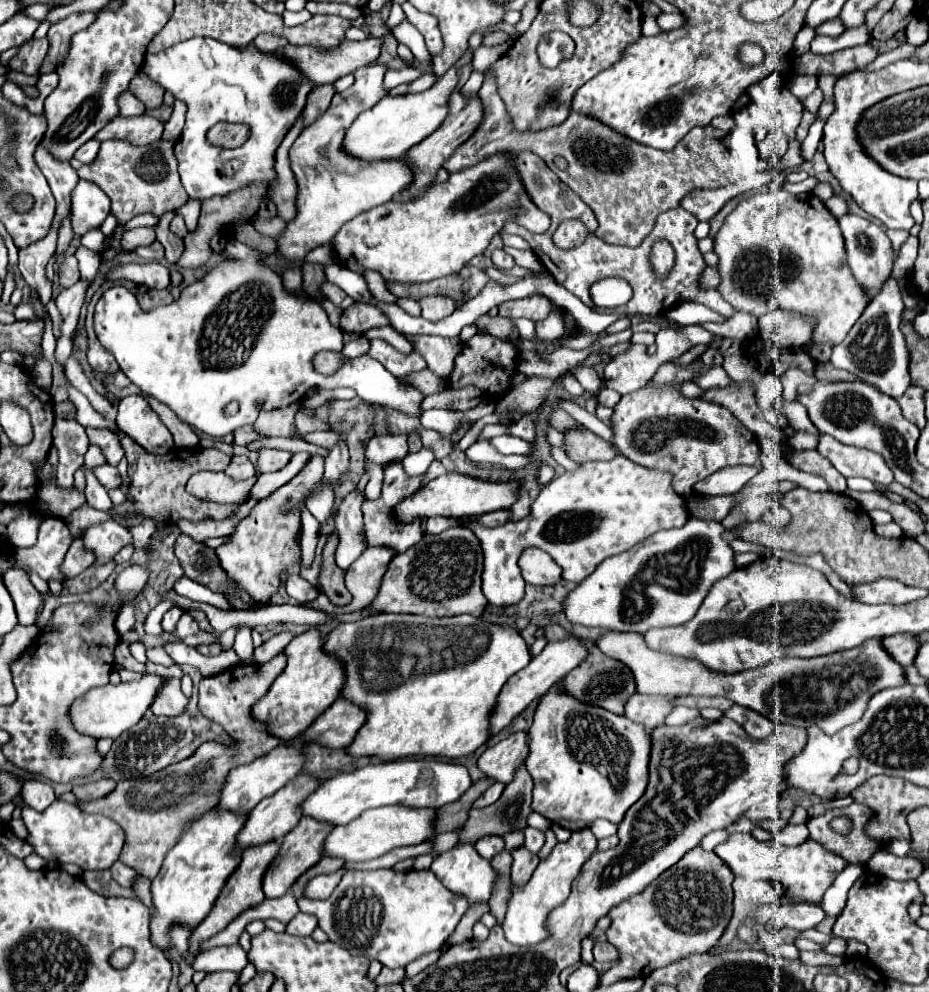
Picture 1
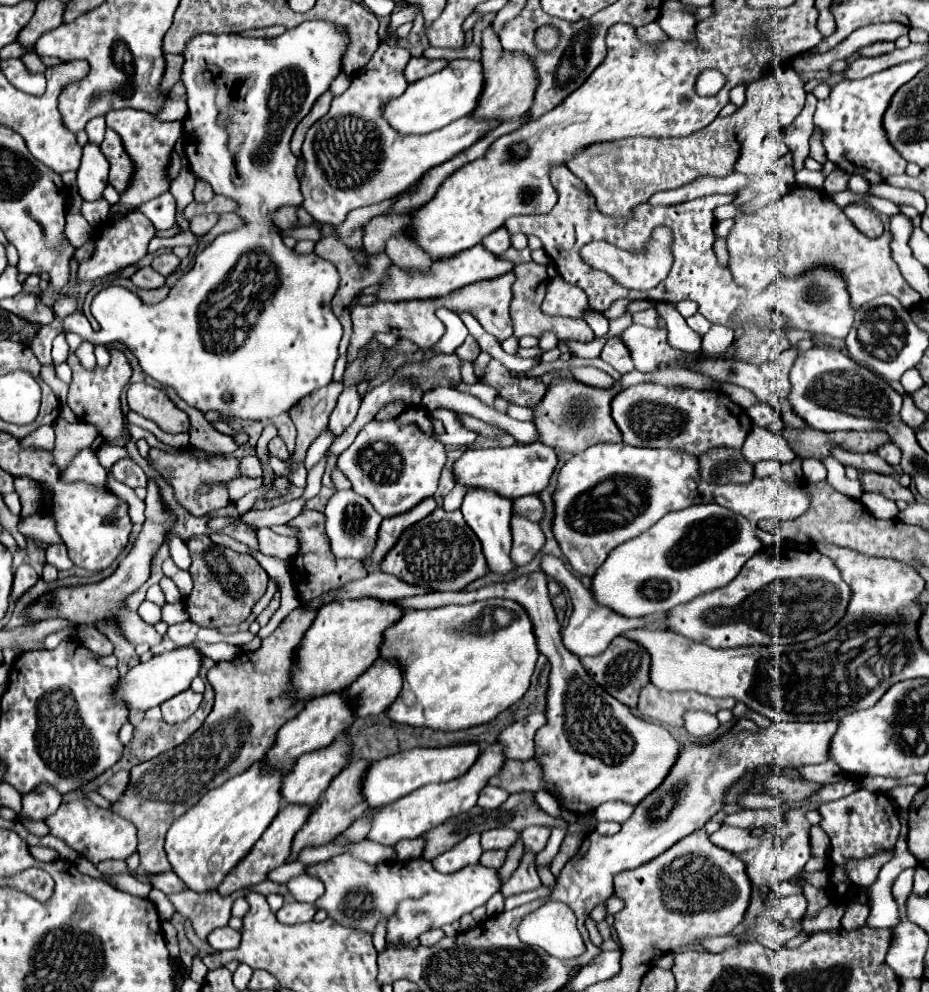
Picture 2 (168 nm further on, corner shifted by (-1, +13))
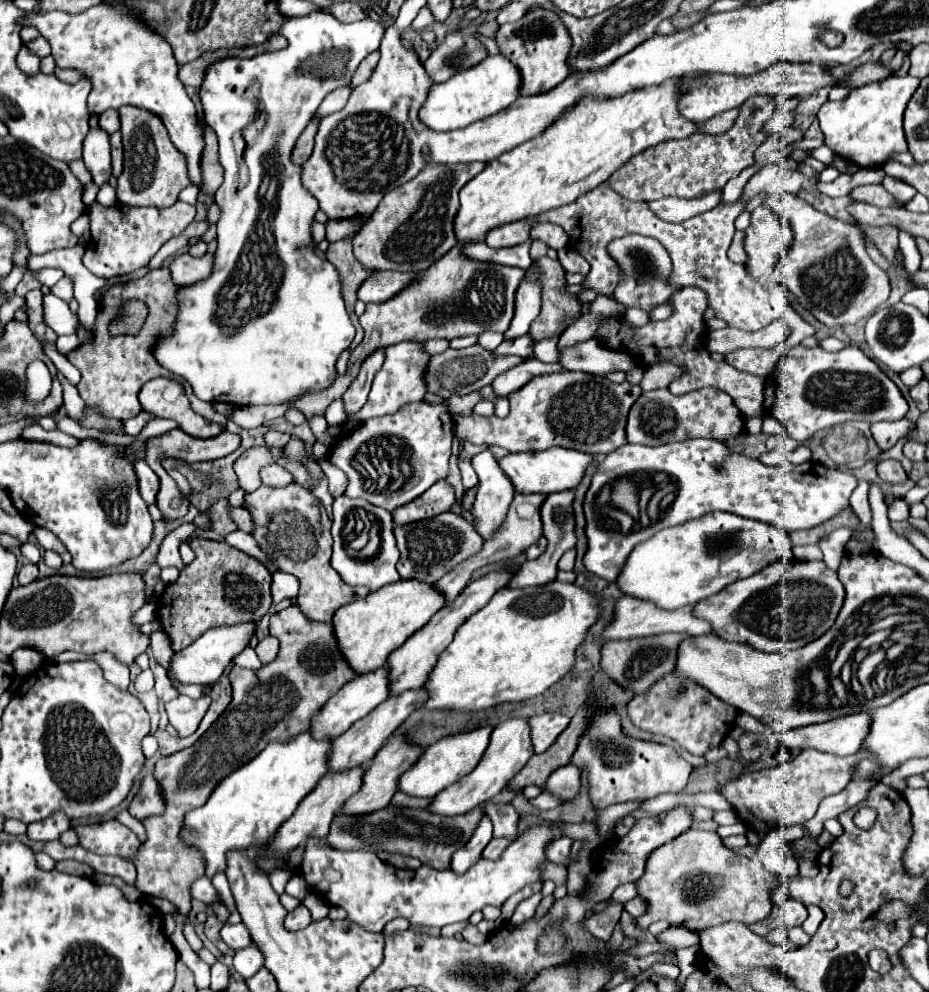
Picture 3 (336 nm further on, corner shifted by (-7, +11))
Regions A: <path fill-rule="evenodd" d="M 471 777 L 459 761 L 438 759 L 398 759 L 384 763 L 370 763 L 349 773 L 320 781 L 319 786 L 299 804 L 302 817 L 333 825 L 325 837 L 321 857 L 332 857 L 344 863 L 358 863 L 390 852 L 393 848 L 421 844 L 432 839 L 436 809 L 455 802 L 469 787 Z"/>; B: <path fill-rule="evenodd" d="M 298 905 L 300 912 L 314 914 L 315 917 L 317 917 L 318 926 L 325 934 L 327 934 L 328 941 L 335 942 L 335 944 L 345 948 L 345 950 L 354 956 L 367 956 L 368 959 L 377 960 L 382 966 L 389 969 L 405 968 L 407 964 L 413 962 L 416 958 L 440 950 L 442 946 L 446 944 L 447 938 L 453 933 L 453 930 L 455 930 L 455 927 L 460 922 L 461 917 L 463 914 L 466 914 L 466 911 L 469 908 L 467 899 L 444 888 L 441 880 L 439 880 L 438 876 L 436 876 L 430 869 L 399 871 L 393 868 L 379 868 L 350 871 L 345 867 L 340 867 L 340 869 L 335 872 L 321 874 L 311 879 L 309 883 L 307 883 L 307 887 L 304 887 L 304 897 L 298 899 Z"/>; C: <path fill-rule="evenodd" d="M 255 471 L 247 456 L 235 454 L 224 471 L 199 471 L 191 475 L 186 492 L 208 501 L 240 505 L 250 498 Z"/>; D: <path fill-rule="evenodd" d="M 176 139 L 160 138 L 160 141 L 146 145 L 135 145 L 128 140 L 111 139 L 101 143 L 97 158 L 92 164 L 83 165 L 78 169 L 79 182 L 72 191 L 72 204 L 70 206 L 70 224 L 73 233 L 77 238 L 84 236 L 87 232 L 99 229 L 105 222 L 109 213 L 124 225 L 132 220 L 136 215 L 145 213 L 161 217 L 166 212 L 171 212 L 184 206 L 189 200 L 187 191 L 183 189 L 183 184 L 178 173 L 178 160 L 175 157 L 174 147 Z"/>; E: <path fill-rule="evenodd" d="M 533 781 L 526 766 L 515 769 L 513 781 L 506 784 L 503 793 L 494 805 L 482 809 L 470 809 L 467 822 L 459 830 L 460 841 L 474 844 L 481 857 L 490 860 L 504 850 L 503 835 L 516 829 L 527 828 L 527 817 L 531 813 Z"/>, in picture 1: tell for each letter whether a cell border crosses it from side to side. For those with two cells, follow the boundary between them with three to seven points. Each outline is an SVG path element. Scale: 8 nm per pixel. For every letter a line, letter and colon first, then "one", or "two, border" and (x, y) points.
A: two, border (435, 809), (401, 804), (383, 805), (367, 808), (346, 823), (333, 826)
B: two, border (350, 871), (347, 871), (339, 879), (326, 898), (304, 897)
C: two, border (224, 471), (235, 480), (245, 480), (254, 477)
D: two, border (80, 179), (92, 181), (108, 197), (110, 212)
E: two, border (502, 837), (497, 834), (488, 834), (480, 837), (474, 843)

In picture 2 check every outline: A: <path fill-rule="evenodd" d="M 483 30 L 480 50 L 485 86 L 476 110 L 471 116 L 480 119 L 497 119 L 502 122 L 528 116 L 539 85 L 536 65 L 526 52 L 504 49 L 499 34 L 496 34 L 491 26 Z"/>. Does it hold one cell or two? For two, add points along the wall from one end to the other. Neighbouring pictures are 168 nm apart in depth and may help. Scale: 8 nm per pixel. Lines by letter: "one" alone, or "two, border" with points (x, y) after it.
A: one

